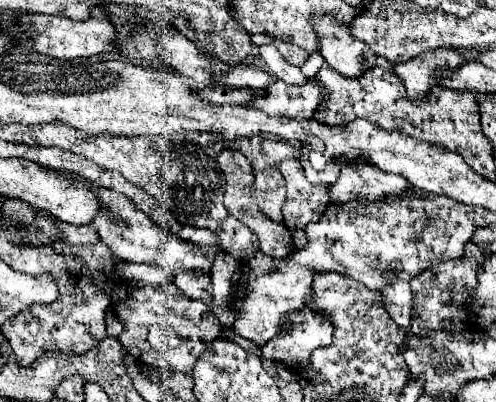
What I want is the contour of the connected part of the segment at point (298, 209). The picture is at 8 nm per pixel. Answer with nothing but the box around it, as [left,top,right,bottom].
[279,160,329,228]

